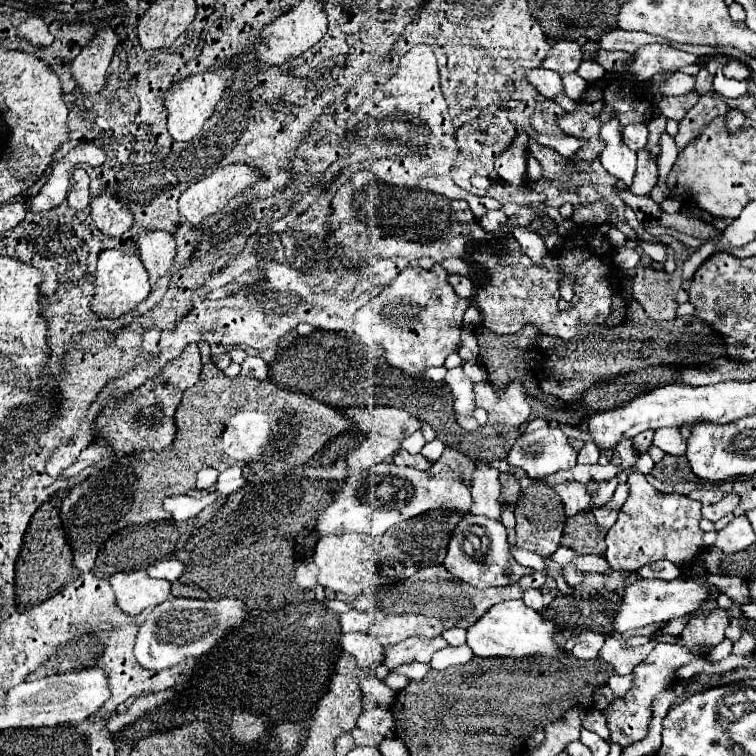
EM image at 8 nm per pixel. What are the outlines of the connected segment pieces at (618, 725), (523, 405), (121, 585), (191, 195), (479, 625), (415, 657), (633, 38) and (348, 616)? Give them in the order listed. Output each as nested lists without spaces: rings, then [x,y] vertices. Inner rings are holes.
[[[659,643],[651,653],[649,657],[635,667],[633,671],[633,689],[629,691],[629,695],[625,699],[617,699],[613,701],[613,705],[609,707],[609,711],[605,713],[607,715],[607,725],[609,725],[609,739],[607,743],[617,743],[621,745],[623,749],[633,745],[635,741],[641,741],[645,735],[647,735],[647,727],[649,727],[649,721],[651,721],[651,701],[653,697],[671,687],[675,683],[675,671],[689,663],[691,659],[697,659],[693,653],[689,653],[685,647],[681,645],[671,645],[671,643]]]
[[[483,381],[475,383],[473,393],[475,393],[475,407],[487,411],[489,423],[499,433],[509,433],[511,429],[521,427],[523,423],[527,423],[531,415],[531,407],[525,399],[521,383],[509,383],[505,387],[505,393],[497,397],[491,383]]]
[[[145,571],[115,573],[109,583],[115,591],[115,605],[127,615],[139,615],[145,609],[171,599],[171,583],[153,579],[145,575]]]
[[[249,165],[223,167],[185,189],[179,197],[179,211],[191,225],[199,225],[203,217],[223,209],[231,197],[253,185],[257,179],[261,177]]]
[[[521,599],[519,601],[501,601],[493,605],[479,621],[469,627],[469,647],[477,657],[527,657],[527,655],[559,655],[563,653],[555,645],[557,625],[553,621],[543,619],[537,611],[529,609]]]
[[[441,635],[431,637],[431,639],[429,637],[409,637],[397,645],[385,645],[383,663],[389,669],[413,663],[413,661],[429,663],[431,655],[443,647],[447,647],[447,641]]]
[[[615,29],[615,31],[609,31],[599,37],[599,47],[607,51],[631,53],[631,51],[637,51],[637,47],[643,47],[647,43],[663,43],[663,41],[667,41],[667,39],[655,37],[655,35],[645,35],[645,33]]]
[[[351,609],[349,613],[343,613],[343,615],[341,615],[341,621],[339,621],[339,625],[341,625],[341,631],[343,631],[343,633],[349,633],[349,631],[369,633],[371,623],[373,623],[371,615],[363,613],[363,611],[355,611],[355,609]]]

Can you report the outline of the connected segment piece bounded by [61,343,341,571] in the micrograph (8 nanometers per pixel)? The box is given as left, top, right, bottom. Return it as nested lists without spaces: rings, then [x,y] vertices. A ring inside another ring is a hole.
[[[199,343],[201,349],[201,375],[199,381],[185,389],[181,403],[175,411],[175,441],[165,447],[163,451],[137,451],[131,455],[121,457],[115,461],[109,469],[99,471],[97,475],[91,475],[83,483],[75,485],[71,493],[65,497],[61,505],[61,521],[65,537],[73,551],[73,563],[79,571],[91,571],[99,547],[119,529],[125,529],[129,525],[143,525],[143,523],[155,523],[165,521],[169,515],[163,511],[163,499],[171,495],[183,495],[187,489],[195,487],[195,475],[201,467],[213,467],[217,471],[225,471],[233,465],[243,469],[243,477],[251,483],[267,483],[275,477],[285,475],[287,471],[295,467],[307,465],[327,443],[329,439],[337,437],[337,411],[341,407],[331,407],[325,403],[315,401],[313,397],[297,391],[289,391],[285,387],[279,387],[271,379],[259,381],[249,377],[225,377],[213,363],[211,363],[211,351],[207,343]]]

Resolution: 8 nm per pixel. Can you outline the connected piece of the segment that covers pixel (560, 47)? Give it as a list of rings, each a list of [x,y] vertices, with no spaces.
[[[557,41],[539,67],[555,71],[559,75],[575,73],[581,65],[581,56],[581,47],[577,41]]]

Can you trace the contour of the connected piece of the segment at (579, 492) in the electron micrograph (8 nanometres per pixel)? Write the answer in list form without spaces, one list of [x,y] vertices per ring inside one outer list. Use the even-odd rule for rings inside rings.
[[[577,481],[567,483],[567,485],[555,485],[555,491],[563,499],[563,507],[565,507],[567,517],[575,517],[577,513],[581,513],[589,507],[589,495],[587,495],[585,487]]]

